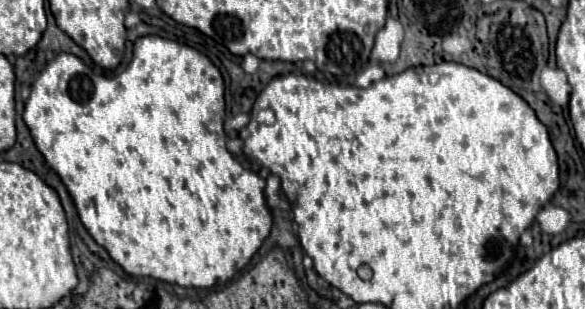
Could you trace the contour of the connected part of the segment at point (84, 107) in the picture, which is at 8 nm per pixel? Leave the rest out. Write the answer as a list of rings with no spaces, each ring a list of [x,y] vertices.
[[[161,36],[137,38],[133,48],[133,60],[121,74],[93,74],[93,68],[87,66],[81,58],[65,52],[59,54],[47,64],[47,68],[35,80],[31,96],[25,102],[25,114],[23,114],[23,120],[29,126],[29,132],[39,152],[45,156],[47,164],[59,174],[59,178],[67,186],[69,194],[73,196],[79,218],[93,236],[93,240],[101,244],[127,274],[151,276],[185,288],[211,288],[231,280],[239,270],[243,270],[249,264],[249,260],[259,250],[259,246],[263,244],[263,240],[269,236],[271,230],[271,212],[263,194],[265,180],[255,172],[245,170],[241,162],[237,162],[233,154],[227,150],[223,118],[225,118],[225,82],[219,68],[199,50]]]

